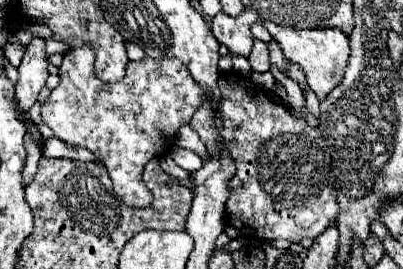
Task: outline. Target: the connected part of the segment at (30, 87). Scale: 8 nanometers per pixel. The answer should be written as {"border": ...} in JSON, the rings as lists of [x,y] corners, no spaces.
{"border":[[[36,36],[26,48],[26,54],[18,66],[18,84],[16,84],[16,102],[20,112],[30,110],[38,98],[38,92],[44,88],[48,78],[48,56],[46,40]]]}

